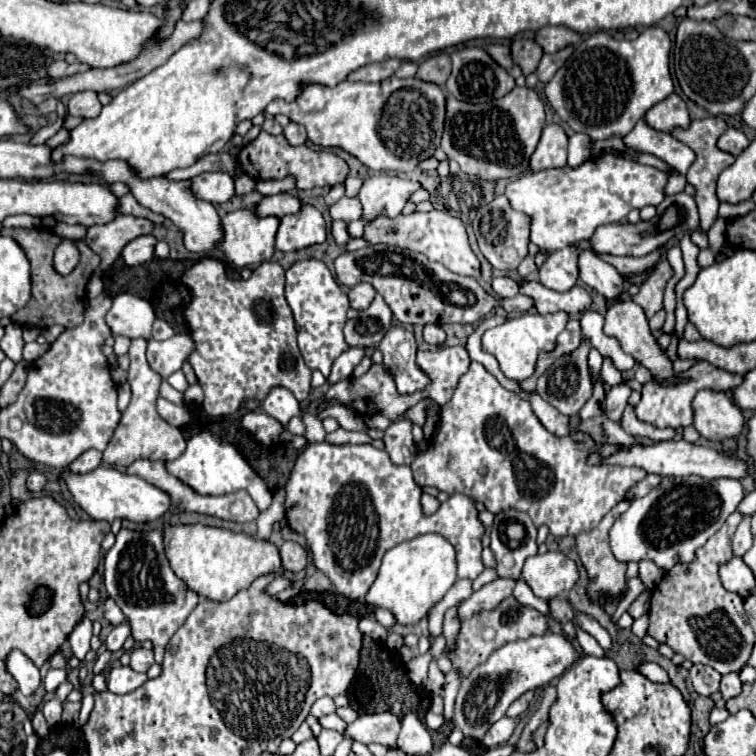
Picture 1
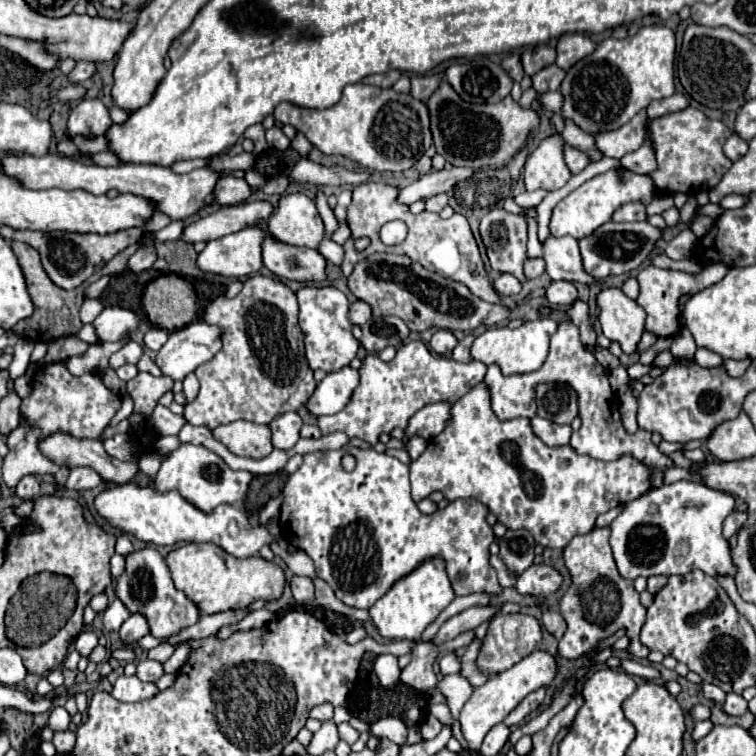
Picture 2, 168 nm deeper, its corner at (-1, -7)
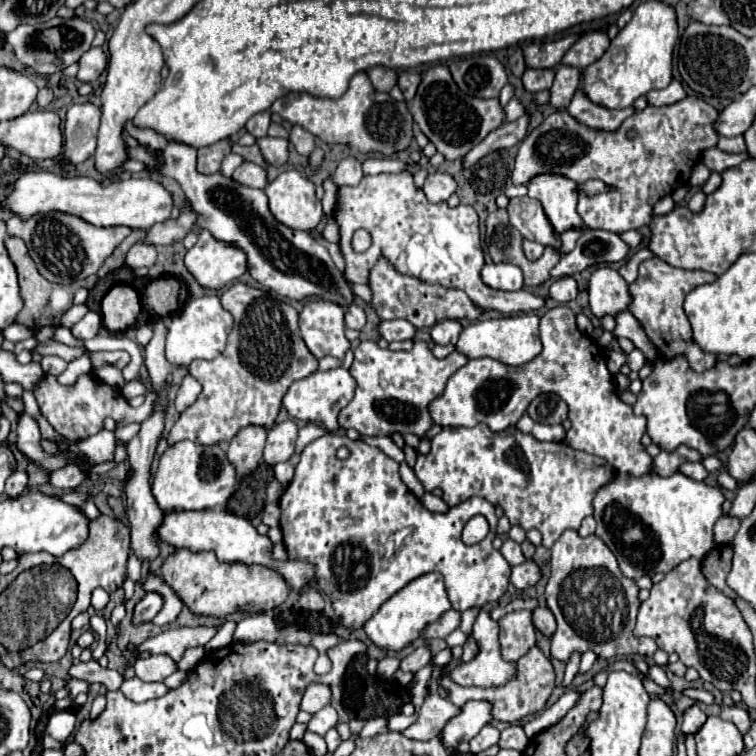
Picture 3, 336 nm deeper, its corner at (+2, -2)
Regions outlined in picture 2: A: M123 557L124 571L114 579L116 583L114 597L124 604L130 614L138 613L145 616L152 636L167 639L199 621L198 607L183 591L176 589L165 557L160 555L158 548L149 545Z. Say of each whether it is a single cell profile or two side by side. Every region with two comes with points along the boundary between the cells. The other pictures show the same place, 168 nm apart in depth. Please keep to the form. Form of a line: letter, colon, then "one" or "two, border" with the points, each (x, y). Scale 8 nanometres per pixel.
A: one

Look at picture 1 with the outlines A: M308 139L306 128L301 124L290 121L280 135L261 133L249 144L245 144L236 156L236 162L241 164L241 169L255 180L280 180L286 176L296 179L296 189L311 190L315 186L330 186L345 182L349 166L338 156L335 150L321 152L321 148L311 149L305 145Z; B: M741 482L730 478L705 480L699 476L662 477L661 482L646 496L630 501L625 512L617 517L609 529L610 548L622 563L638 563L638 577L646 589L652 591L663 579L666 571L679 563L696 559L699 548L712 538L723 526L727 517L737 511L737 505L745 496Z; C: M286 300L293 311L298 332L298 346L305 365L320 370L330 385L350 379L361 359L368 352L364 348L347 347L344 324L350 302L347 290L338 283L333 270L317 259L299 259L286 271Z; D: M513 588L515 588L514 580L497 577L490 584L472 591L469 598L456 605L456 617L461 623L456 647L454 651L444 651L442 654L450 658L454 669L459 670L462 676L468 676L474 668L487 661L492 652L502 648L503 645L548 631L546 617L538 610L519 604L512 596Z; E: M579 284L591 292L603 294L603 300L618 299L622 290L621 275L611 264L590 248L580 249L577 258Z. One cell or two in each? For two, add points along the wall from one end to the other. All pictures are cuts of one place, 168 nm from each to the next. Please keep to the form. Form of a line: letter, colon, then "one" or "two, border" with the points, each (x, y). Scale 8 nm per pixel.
A: two, border (282, 133), (293, 145), (304, 143)
B: two, border (638, 563), (643, 559), (648, 559), (665, 571)
C: two, border (347, 348), (332, 362), (331, 369), (325, 376)
D: two, border (511, 596), (506, 597), (494, 609), (481, 610), (461, 623)
E: one

